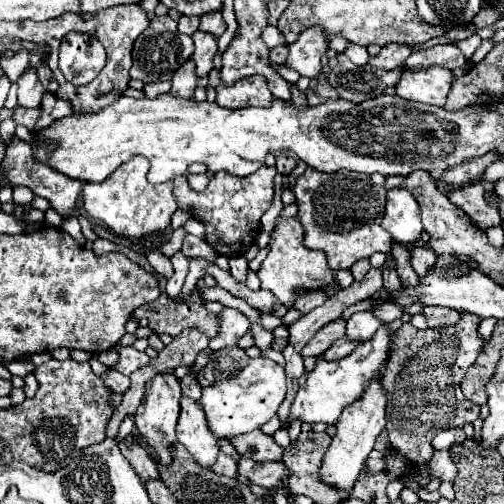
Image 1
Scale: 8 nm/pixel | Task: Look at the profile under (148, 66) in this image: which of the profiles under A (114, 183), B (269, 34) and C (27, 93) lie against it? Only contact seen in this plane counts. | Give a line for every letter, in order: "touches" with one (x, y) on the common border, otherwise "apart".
A: apart
B: apart
C: apart

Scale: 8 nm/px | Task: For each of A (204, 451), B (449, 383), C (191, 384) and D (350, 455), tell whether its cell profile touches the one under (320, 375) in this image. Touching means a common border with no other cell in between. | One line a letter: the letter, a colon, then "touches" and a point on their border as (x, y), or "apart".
A: apart
B: touches (388, 352)
C: apart
D: touches (359, 397)

